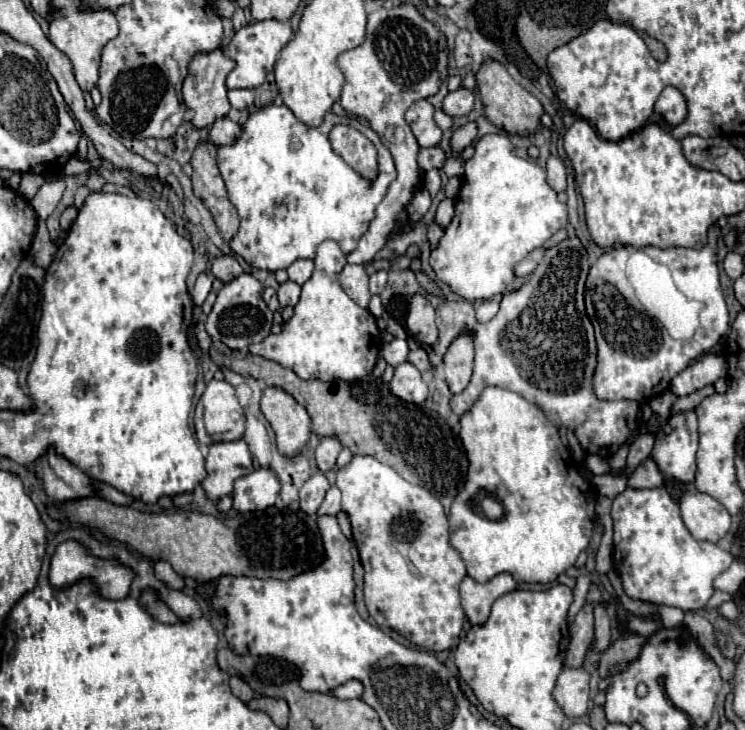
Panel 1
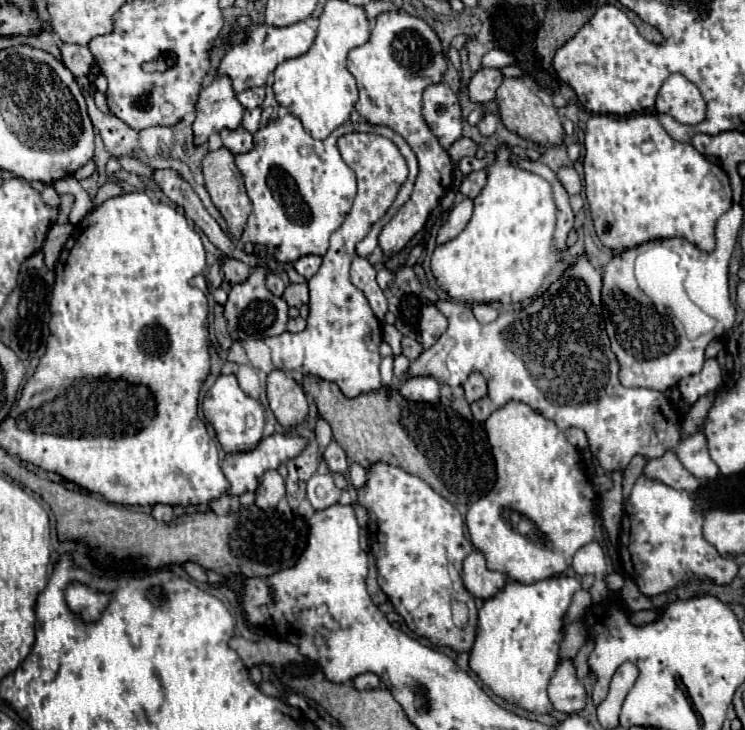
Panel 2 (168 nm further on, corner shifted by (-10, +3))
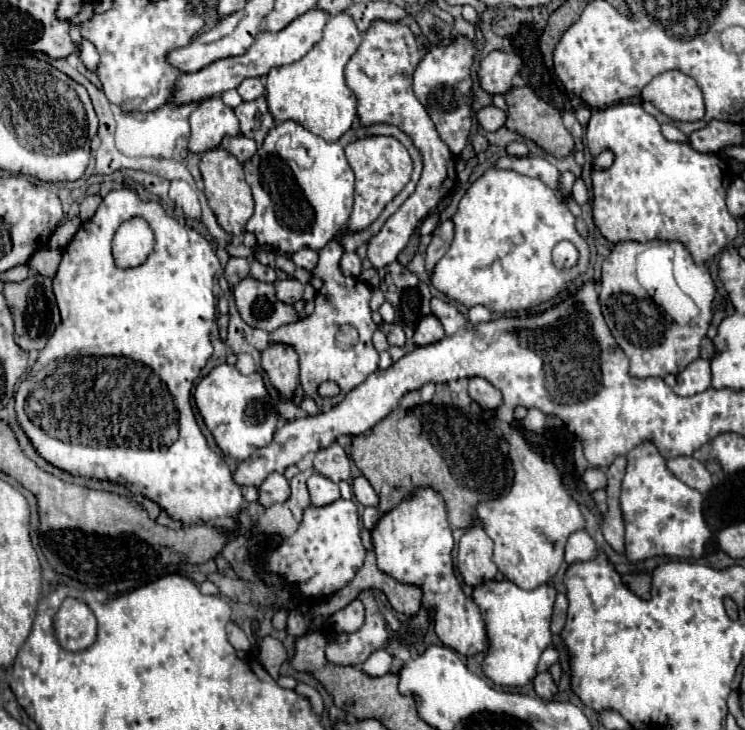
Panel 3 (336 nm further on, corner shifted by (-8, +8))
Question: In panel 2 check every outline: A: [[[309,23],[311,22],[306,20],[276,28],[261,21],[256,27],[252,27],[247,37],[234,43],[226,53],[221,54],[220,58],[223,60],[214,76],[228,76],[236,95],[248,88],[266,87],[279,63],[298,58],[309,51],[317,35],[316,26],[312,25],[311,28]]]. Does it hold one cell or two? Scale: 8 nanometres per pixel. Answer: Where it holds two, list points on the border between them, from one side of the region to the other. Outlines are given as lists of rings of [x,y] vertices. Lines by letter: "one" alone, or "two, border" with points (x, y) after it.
A: one

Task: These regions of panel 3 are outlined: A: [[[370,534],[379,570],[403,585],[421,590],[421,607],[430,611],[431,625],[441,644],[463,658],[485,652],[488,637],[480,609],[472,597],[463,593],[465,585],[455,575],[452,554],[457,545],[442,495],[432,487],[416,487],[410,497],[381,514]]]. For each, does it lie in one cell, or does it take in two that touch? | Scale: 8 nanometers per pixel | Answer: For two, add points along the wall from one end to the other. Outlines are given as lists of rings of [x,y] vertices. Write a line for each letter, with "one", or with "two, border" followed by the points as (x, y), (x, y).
A: one

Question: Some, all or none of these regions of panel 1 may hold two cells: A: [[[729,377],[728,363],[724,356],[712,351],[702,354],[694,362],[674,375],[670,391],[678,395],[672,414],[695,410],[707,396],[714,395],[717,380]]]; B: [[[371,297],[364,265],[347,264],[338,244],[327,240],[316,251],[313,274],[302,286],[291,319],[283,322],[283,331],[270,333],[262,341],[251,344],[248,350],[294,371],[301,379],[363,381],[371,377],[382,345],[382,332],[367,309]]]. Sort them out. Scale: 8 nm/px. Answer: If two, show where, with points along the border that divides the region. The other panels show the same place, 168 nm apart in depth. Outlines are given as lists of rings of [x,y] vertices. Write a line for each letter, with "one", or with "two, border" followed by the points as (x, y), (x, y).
A: two, border (713, 384), (709, 383), (689, 394), (678, 397)
B: two, border (346, 263), (339, 274), (340, 286), (359, 306), (366, 308)

